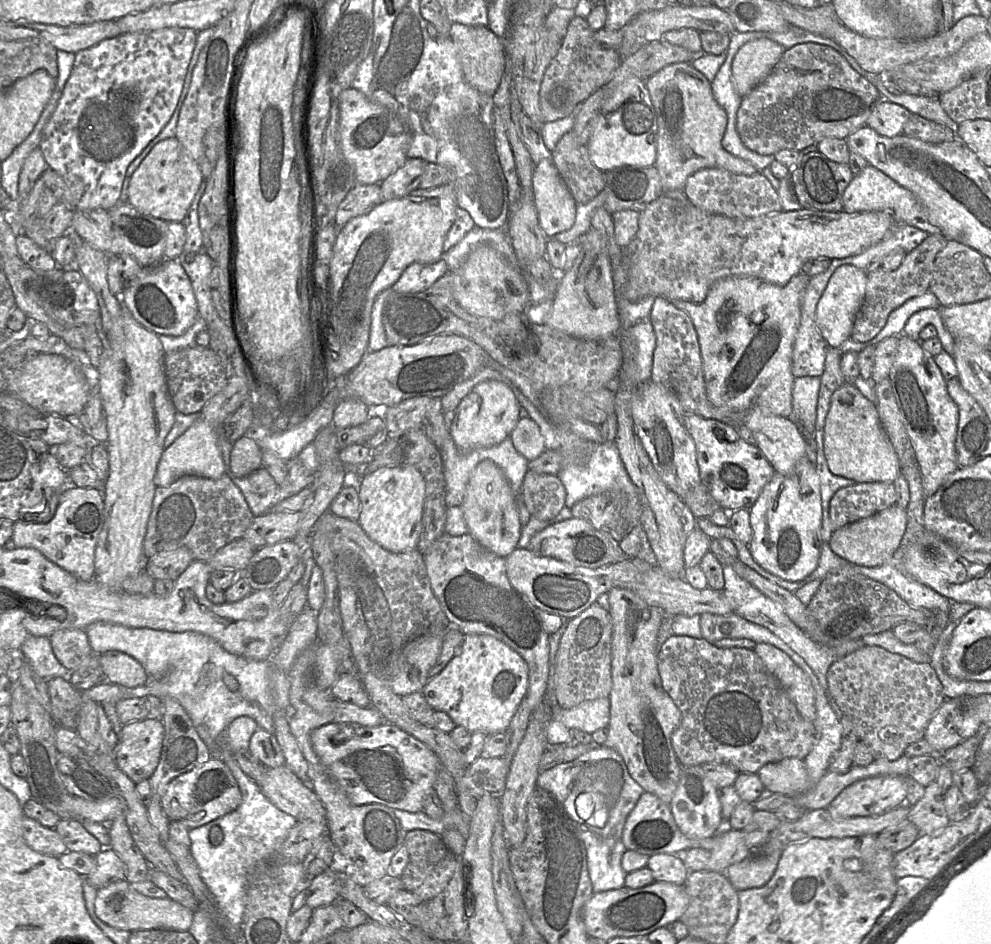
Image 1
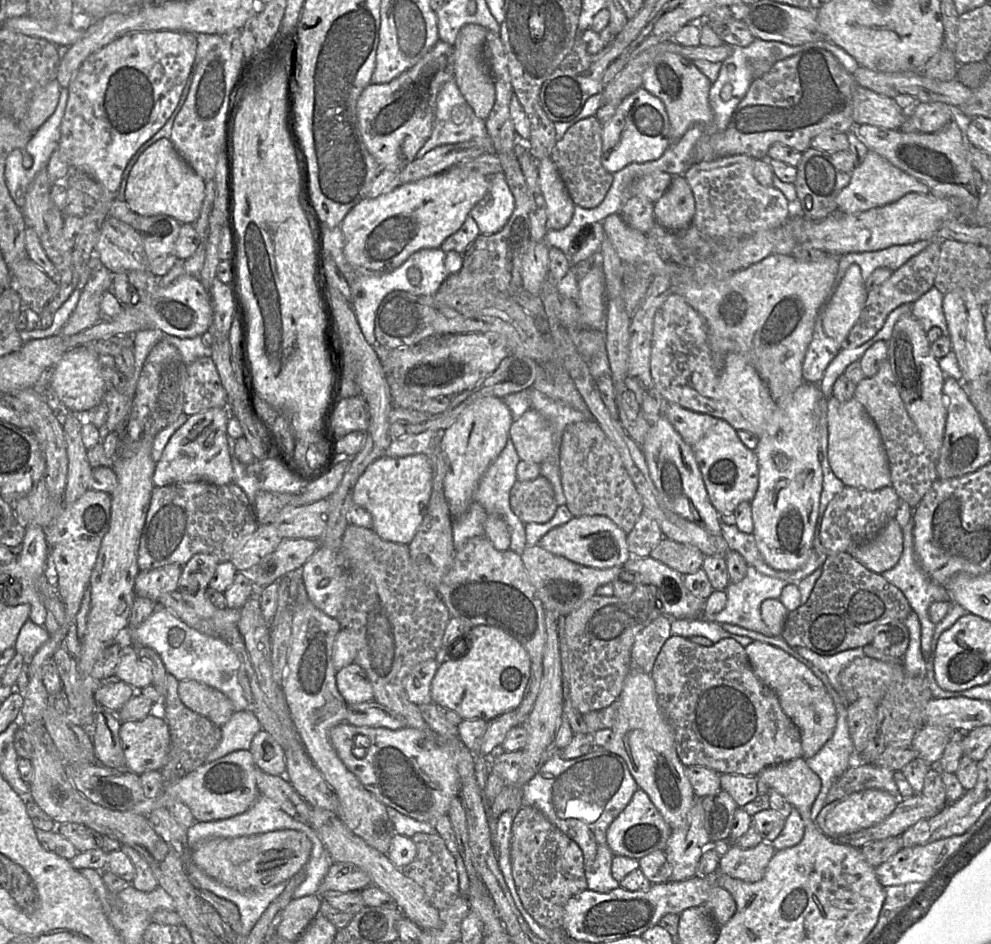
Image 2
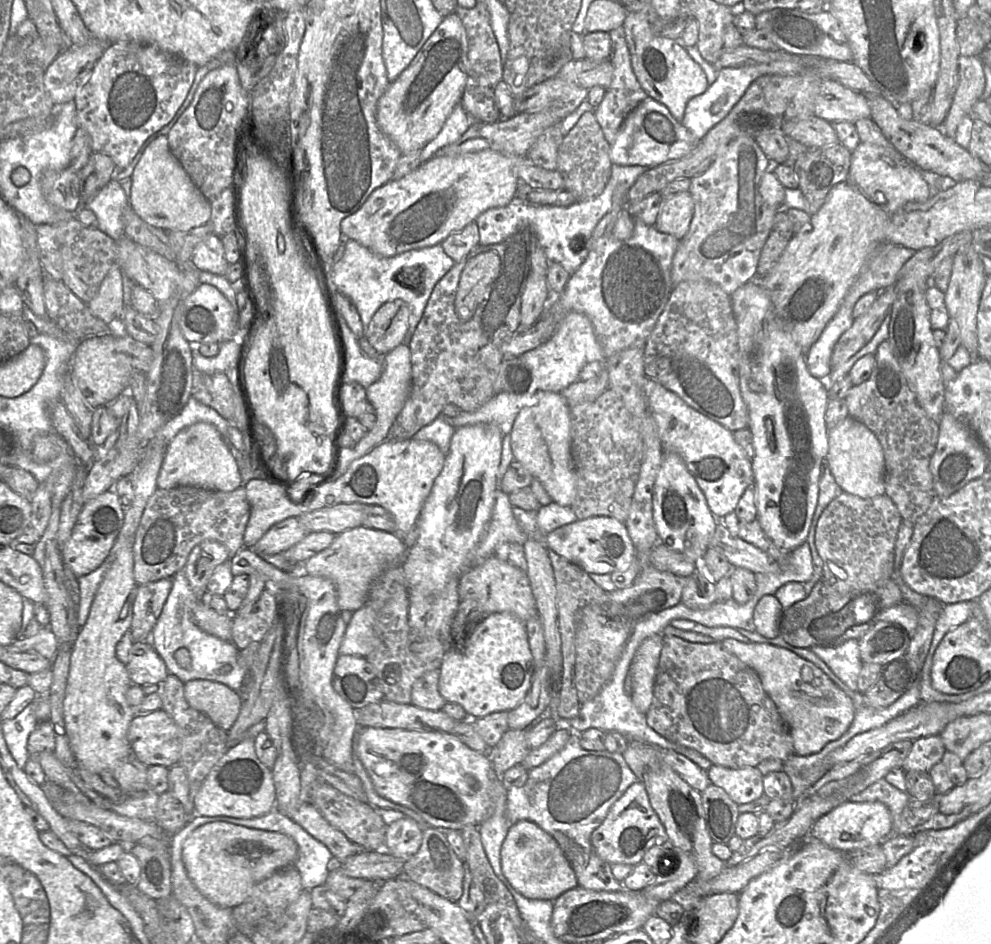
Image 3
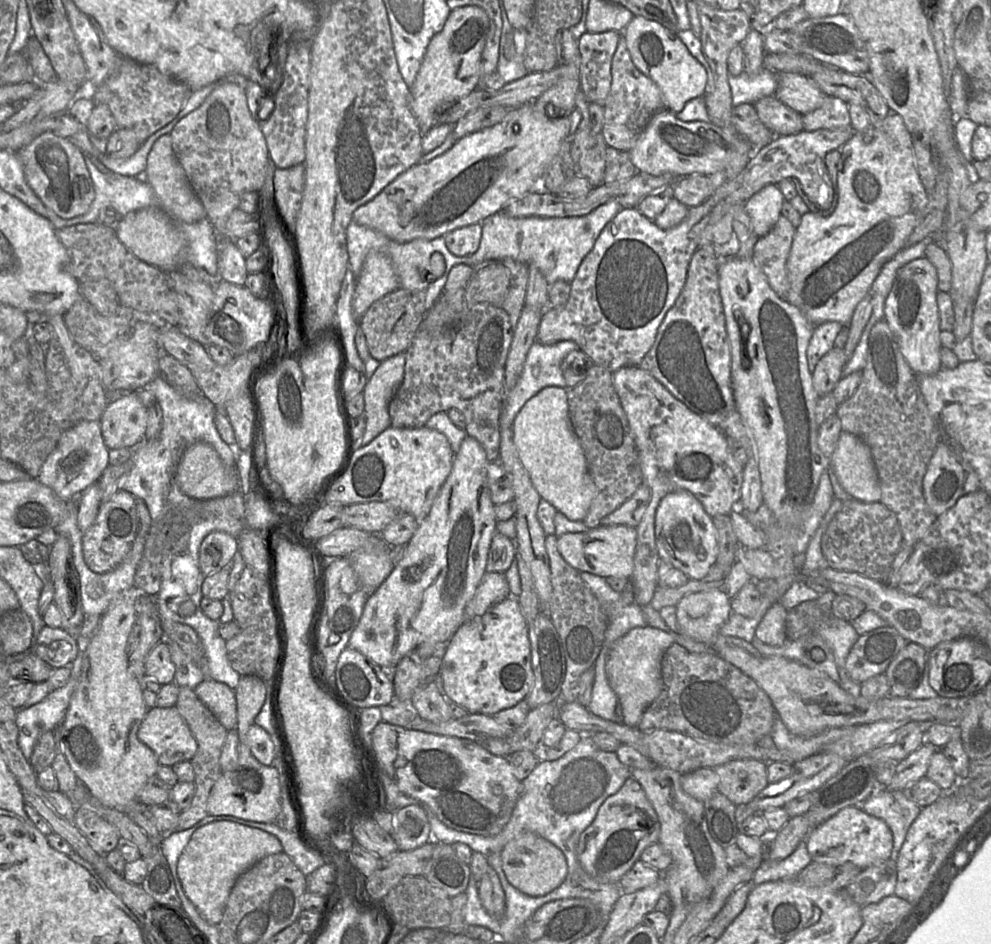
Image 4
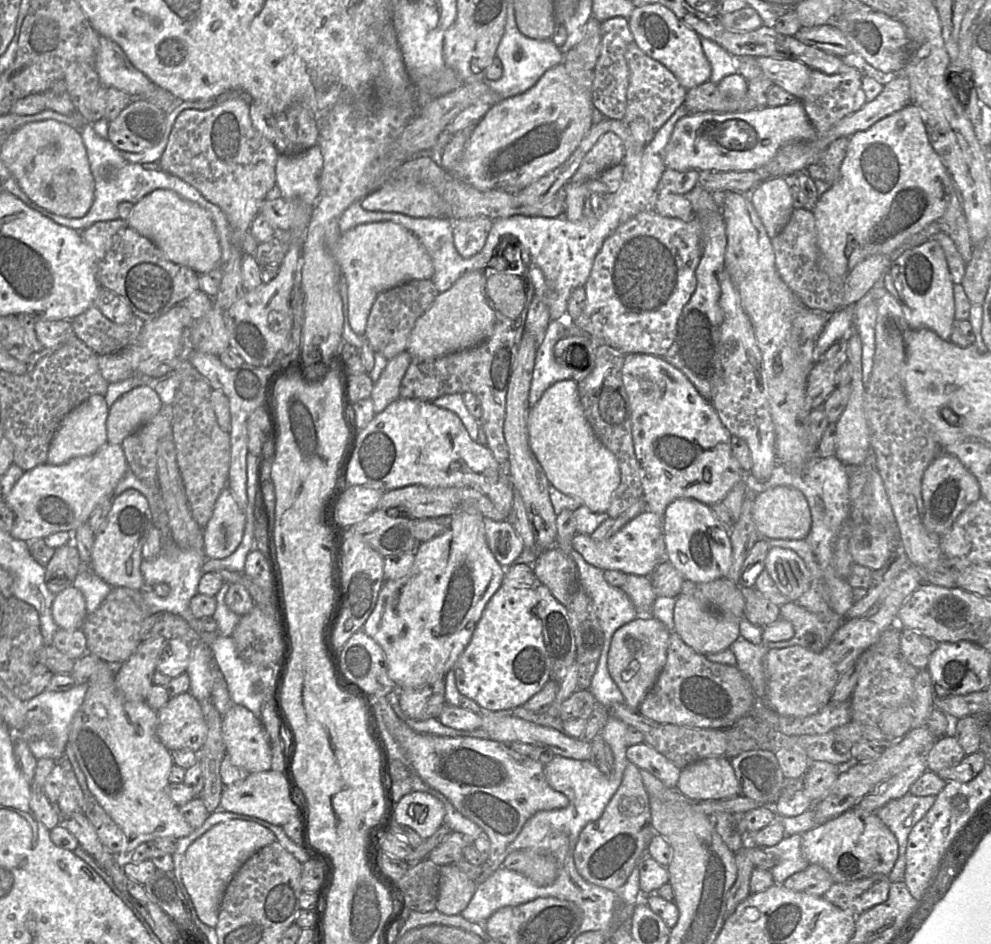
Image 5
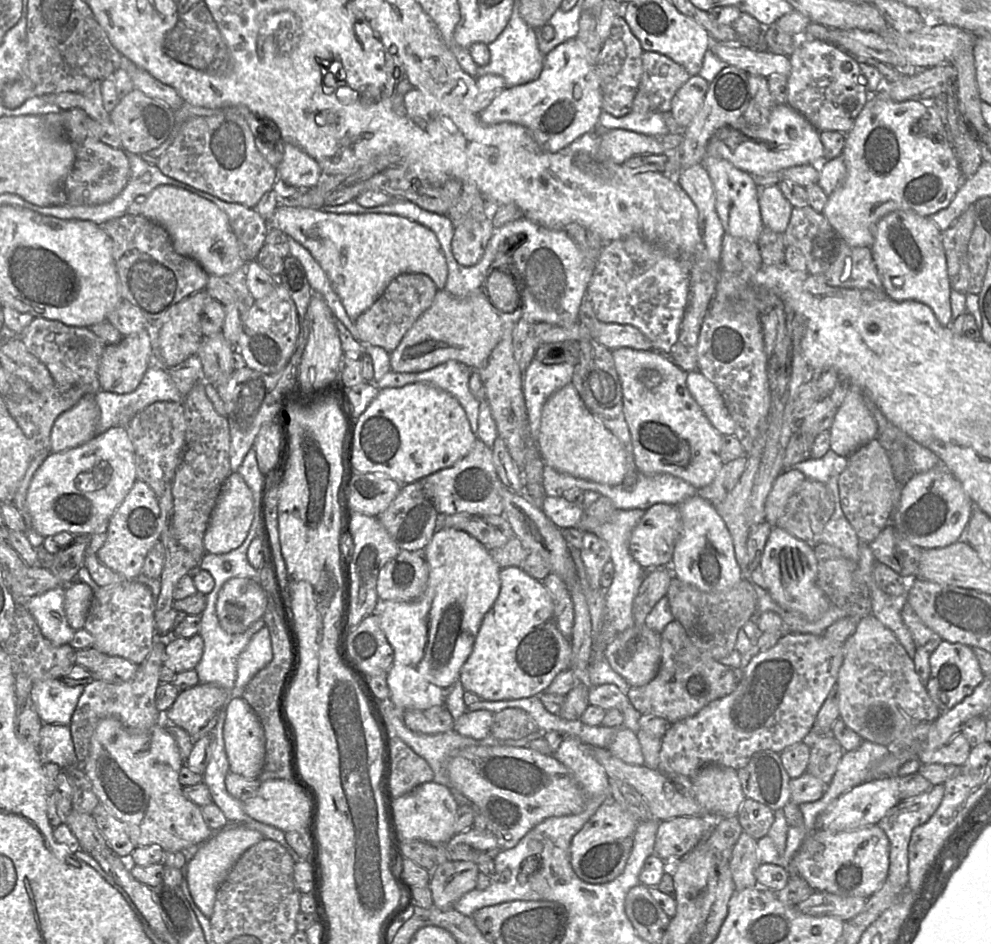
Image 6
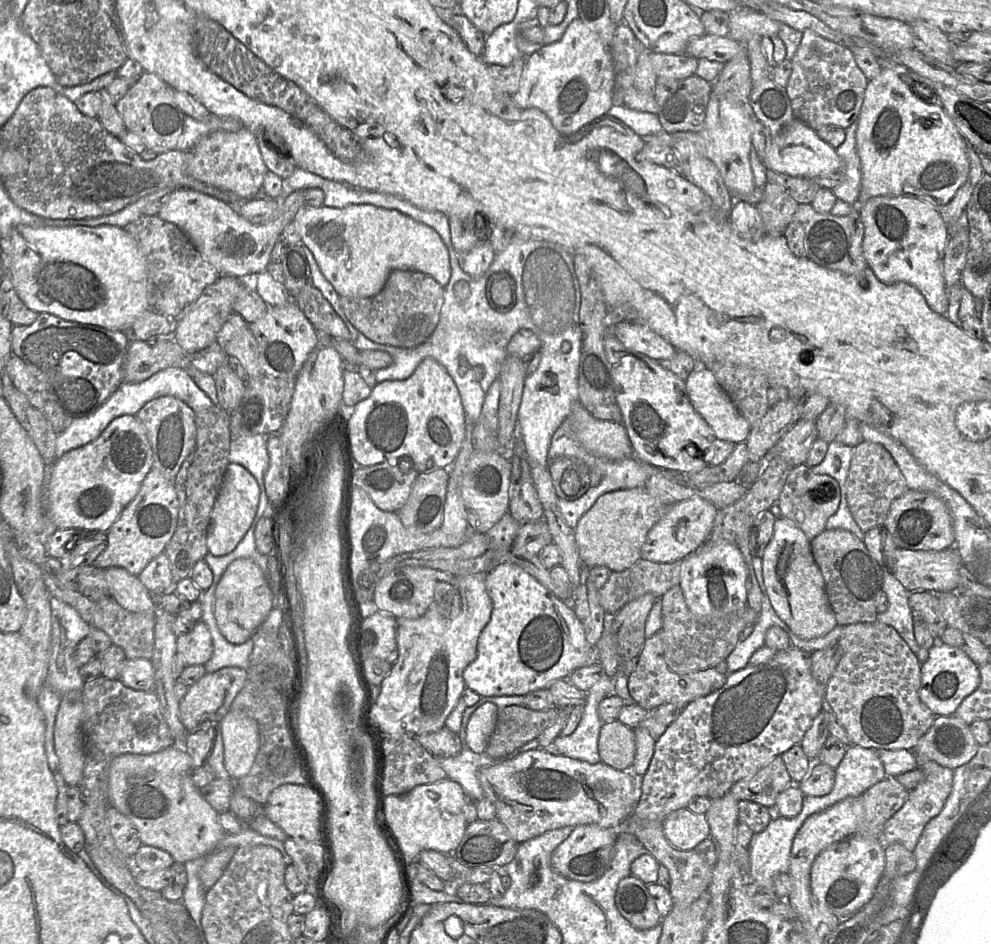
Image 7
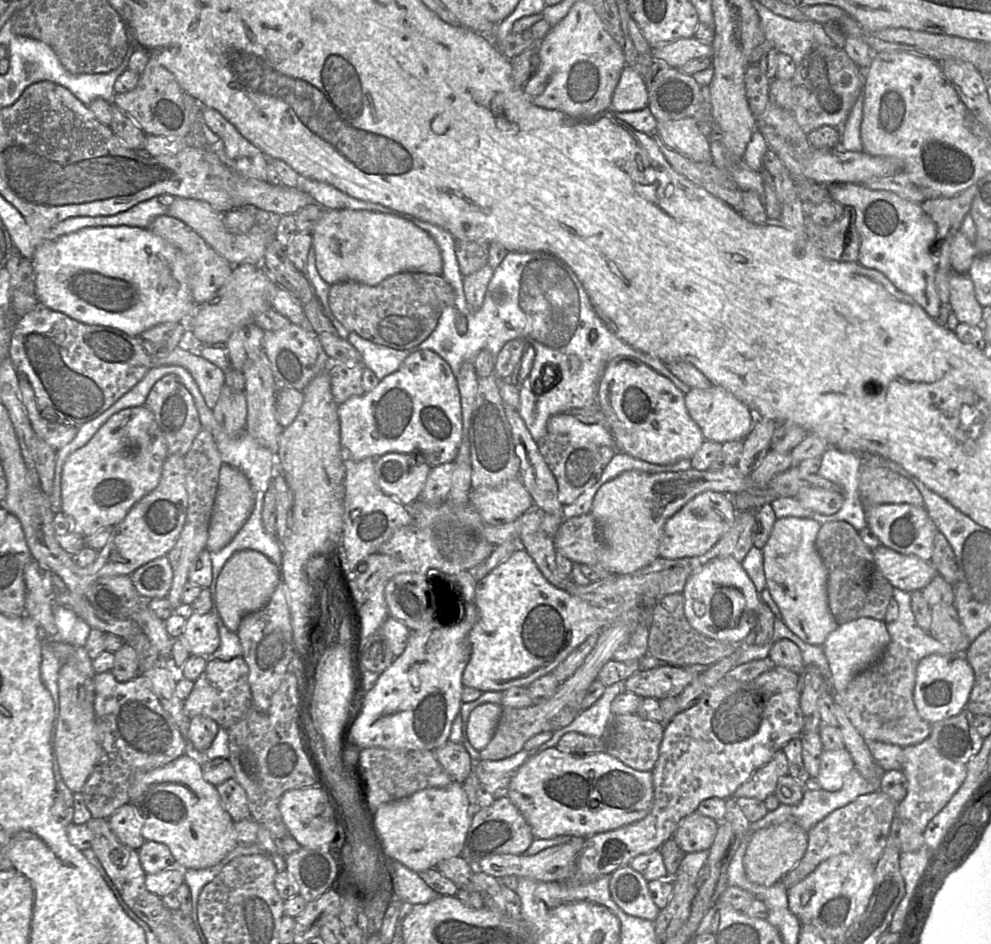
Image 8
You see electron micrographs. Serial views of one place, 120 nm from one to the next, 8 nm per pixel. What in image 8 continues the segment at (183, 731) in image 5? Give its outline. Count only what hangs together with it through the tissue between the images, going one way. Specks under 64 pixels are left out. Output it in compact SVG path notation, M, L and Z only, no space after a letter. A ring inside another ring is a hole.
M243 656L224 661L208 659L207 665L194 683L184 701L184 711L189 718L205 716L213 719L220 727L229 729L245 717L253 706L249 685L249 668Z

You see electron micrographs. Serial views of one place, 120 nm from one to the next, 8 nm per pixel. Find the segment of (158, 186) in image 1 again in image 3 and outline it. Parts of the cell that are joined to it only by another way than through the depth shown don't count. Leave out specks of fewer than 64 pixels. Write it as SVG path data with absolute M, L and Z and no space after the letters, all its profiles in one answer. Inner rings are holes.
M159 136L147 146L131 180L129 205L145 222L165 231L188 231L209 222L212 213L211 202L172 154L167 136Z

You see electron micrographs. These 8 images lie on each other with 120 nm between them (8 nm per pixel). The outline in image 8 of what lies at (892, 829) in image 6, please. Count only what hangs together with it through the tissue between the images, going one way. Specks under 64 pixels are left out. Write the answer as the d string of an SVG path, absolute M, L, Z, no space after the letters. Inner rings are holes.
M928 736L920 743L902 748L901 770L906 776L908 786L905 797L897 803L896 816L909 821L923 833L928 822L944 808L963 783L967 773L966 764L943 756Z

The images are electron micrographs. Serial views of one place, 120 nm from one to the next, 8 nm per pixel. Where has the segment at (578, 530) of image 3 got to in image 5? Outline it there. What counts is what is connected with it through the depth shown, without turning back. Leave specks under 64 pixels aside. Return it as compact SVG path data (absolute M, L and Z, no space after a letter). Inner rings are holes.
M642 512L604 541L594 541L589 535L576 534L571 539L571 545L588 564L603 571L617 570L624 574L650 576L666 560L663 516Z

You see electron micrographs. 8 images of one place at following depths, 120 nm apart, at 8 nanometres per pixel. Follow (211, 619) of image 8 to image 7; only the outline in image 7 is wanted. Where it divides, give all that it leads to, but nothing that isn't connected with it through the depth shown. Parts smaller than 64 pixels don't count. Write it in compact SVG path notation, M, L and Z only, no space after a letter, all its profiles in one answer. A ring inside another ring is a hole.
M196 621L193 629L176 638L176 652L181 655L185 666L205 665L213 654L211 634L202 621Z

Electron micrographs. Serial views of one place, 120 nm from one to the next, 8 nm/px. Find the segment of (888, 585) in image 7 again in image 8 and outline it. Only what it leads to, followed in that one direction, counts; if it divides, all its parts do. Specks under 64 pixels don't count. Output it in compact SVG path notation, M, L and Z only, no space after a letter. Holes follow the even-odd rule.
M894 588L893 598L898 604L899 615L895 621L886 623L886 628L891 641L903 647L913 661L918 663L922 658L931 654L966 653L951 651L917 625L911 609L912 599L909 592Z

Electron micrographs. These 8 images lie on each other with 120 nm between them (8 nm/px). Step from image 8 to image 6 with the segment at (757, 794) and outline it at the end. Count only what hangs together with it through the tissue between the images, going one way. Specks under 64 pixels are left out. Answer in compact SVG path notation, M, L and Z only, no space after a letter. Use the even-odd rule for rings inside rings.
M764 750L755 753L748 764L739 769L739 781L746 798L768 806L771 810L782 810L790 799L790 780L779 753Z

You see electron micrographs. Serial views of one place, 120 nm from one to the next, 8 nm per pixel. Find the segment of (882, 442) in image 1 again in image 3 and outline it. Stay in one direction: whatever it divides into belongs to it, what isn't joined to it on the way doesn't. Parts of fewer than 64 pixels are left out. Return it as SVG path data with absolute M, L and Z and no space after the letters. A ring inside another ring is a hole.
M849 415L828 430L828 466L844 492L861 498L885 494L885 458L882 446L867 426Z

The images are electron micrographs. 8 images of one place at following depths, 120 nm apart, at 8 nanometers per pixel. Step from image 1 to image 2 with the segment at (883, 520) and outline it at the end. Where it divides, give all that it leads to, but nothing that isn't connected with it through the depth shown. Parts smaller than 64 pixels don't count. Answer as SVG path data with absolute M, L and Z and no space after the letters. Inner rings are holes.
M894 518L875 537L852 546L849 554L869 570L881 574L896 566L903 549L903 528Z

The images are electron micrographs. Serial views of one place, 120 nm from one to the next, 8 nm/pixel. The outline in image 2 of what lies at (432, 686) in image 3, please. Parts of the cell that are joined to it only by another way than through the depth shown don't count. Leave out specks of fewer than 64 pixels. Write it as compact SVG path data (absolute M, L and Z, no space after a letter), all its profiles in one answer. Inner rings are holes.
M429 659L415 666L404 678L403 684L408 699L416 704L433 703L431 699L431 682L438 670L435 659Z

